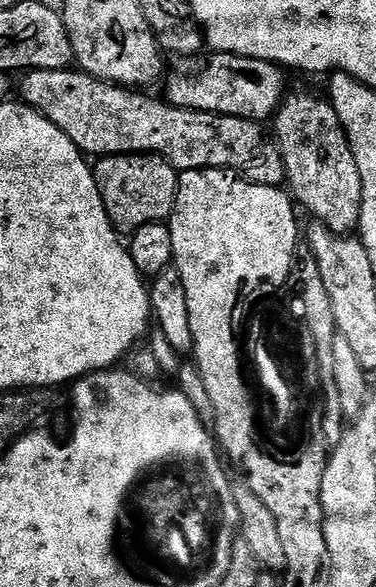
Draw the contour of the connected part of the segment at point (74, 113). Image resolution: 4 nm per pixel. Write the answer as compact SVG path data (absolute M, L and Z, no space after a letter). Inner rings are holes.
M81 69L64 71L28 71L21 76L22 99L27 107L36 107L52 125L56 125L82 150L87 157L108 155L160 155L175 171L205 171L208 167L229 169L241 173L252 183L263 183L269 187L282 187L284 168L282 152L278 144L268 134L261 122L241 119L235 115L217 115L211 111L193 111L187 107L171 107L161 98L153 99L150 93L139 93L121 85L111 85Z

